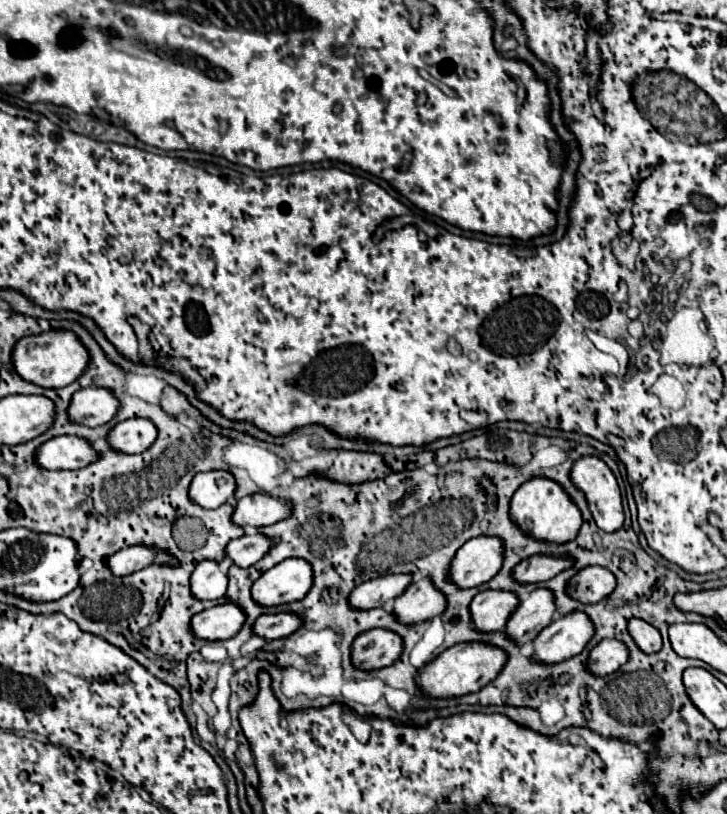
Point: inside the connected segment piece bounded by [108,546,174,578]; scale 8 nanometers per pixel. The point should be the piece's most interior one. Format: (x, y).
(124, 562)

